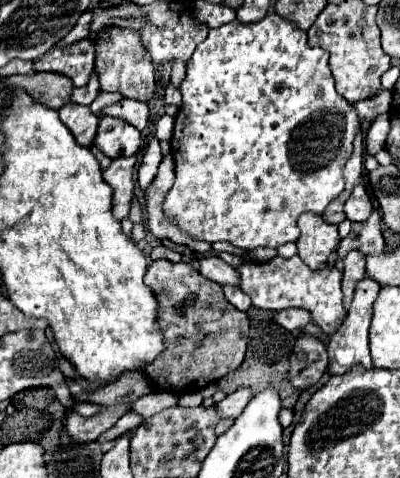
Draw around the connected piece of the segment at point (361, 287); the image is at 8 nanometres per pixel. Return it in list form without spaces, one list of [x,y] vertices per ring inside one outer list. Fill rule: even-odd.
[[[364,278],[356,284],[348,316],[342,322],[342,326],[336,330],[336,334],[330,336],[330,342],[328,342],[328,360],[330,360],[328,374],[340,376],[340,374],[350,372],[352,366],[362,366],[366,370],[374,368],[372,358],[370,358],[370,350],[368,350],[368,326],[370,326],[370,318],[372,318],[372,304],[374,304],[378,292],[380,292],[380,284],[374,282],[372,278]]]

